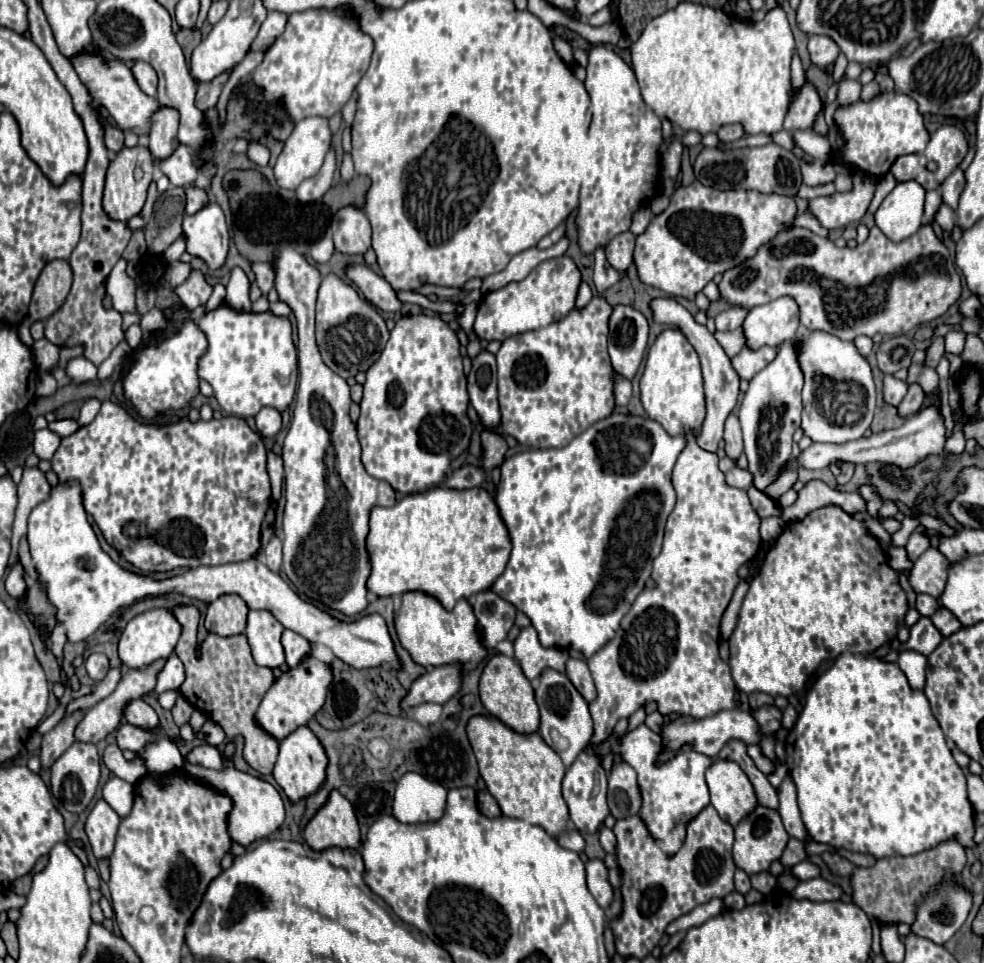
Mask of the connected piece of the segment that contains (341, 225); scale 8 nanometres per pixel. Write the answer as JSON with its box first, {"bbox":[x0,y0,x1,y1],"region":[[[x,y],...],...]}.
{"bbox":[332,207,370,255],"region":[[[344,207],[332,221],[334,247],[344,255],[360,255],[370,247],[370,223],[364,211],[356,207]]]}

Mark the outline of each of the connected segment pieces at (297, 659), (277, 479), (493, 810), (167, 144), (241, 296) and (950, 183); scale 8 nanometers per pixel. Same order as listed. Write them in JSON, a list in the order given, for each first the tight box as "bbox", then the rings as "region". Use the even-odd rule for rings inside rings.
[{"bbox":[282,631,312,669],"region":[[[284,631],[282,635],[282,647],[286,651],[286,663],[294,669],[296,665],[300,665],[304,661],[304,657],[312,655],[312,645],[308,639],[304,639],[302,635],[294,633],[294,631]]]},{"bbox":[267,452,283,502],"region":[[[268,452],[267,459],[267,471],[268,475],[270,475],[272,497],[278,502],[282,493],[283,459],[282,456],[275,455],[274,452]]]},{"bbox":[476,789,502,817],"region":[[[486,789],[478,791],[476,801],[478,801],[480,811],[482,811],[486,817],[500,817],[500,815],[502,815],[502,813],[500,813],[500,807],[498,807],[498,803],[496,803],[496,799],[494,799]]]},{"bbox":[150,107,180,161],"region":[[[162,107],[154,115],[154,125],[150,131],[150,153],[154,161],[168,159],[174,153],[176,145],[180,145],[180,141],[176,139],[176,129],[178,129],[178,113],[174,109]]]},{"bbox":[224,267,252,313],"region":[[[236,267],[236,269],[230,273],[230,281],[228,281],[228,285],[226,285],[224,305],[228,305],[230,309],[248,313],[248,311],[252,309],[252,301],[250,301],[250,297],[248,297],[248,289],[250,289],[248,277],[242,273],[242,269]]]},{"bbox":[940,169,966,209],"region":[[[956,169],[956,171],[940,185],[940,193],[942,193],[942,197],[944,197],[944,203],[950,205],[952,209],[956,209],[956,207],[958,207],[958,197],[960,197],[964,185],[966,185],[966,181],[964,181],[964,171],[962,171],[962,169]]]}]

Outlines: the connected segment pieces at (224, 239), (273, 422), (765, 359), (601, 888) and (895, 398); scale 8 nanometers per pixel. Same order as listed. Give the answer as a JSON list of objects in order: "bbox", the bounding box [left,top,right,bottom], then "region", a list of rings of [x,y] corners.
[{"bbox":[182,201,230,271],"region":[[[208,201],[200,213],[184,217],[182,235],[186,239],[186,253],[202,259],[210,271],[224,265],[230,247],[230,235],[226,217],[216,201]]]},{"bbox":[256,407,282,437],"region":[[[264,407],[260,409],[260,413],[256,415],[256,429],[262,437],[274,437],[282,427],[282,417],[276,409],[272,407]]]},{"bbox":[732,347,776,379],"region":[[[744,347],[734,359],[732,365],[736,369],[736,373],[740,375],[740,379],[752,379],[760,369],[764,369],[770,361],[774,361],[776,357],[776,347],[762,347],[758,351],[752,351],[748,347]]]},{"bbox":[586,859,612,907],"region":[[[590,859],[586,863],[586,875],[588,875],[588,889],[598,901],[600,907],[608,907],[612,903],[612,885],[608,883],[608,869],[600,859]]]},{"bbox":[884,375,908,405],"region":[[[894,375],[884,377],[884,401],[888,405],[898,405],[908,391],[908,383],[896,379]]]}]

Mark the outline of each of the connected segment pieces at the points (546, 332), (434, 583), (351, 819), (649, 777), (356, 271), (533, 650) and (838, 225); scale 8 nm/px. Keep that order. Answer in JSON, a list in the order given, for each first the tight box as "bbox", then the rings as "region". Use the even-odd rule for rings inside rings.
[{"bbox":[498,297,614,449],"region":[[[594,297],[584,309],[570,311],[566,319],[550,323],[538,331],[526,331],[514,337],[508,337],[500,351],[498,359],[498,401],[502,413],[502,431],[512,435],[518,443],[532,449],[550,449],[564,447],[574,437],[584,433],[596,421],[608,417],[614,411],[614,393],[612,393],[612,363],[606,351],[608,339],[608,317],[612,307],[602,299]]]},{"bbox":[368,487,510,609],"region":[[[432,487],[402,497],[394,507],[376,507],[368,521],[370,577],[368,591],[376,597],[422,591],[452,609],[458,599],[486,591],[504,571],[510,537],[488,491]]]},{"bbox":[304,791,360,851],"region":[[[332,791],[326,805],[306,825],[304,839],[316,851],[328,847],[360,849],[360,827],[350,801]]]},{"bbox":[598,725,714,857],"region":[[[640,725],[622,739],[608,739],[604,745],[598,747],[598,751],[606,753],[610,747],[616,753],[622,753],[624,761],[636,769],[642,795],[640,817],[654,843],[672,857],[684,843],[688,821],[692,821],[692,817],[696,817],[700,809],[710,805],[710,793],[704,781],[704,771],[714,763],[714,759],[694,751],[692,745],[682,745],[668,761],[658,763],[658,755],[664,749],[662,735],[650,731],[646,725]]]},{"bbox":[348,265,402,311],"region":[[[350,265],[348,279],[362,291],[362,295],[382,311],[400,311],[402,303],[396,297],[396,291],[384,281],[384,277],[376,275],[366,265]]]},{"bbox":[514,627,568,679],"region":[[[526,627],[520,631],[518,639],[514,641],[514,655],[528,679],[536,679],[544,669],[564,671],[568,661],[568,653],[556,647],[542,647],[538,641],[538,633],[534,627]]]},{"bbox":[808,173,876,229],"region":[[[862,173],[852,175],[854,189],[848,193],[834,193],[830,197],[818,197],[808,201],[808,213],[814,215],[824,229],[844,229],[850,223],[858,223],[876,189],[876,181]]]}]

